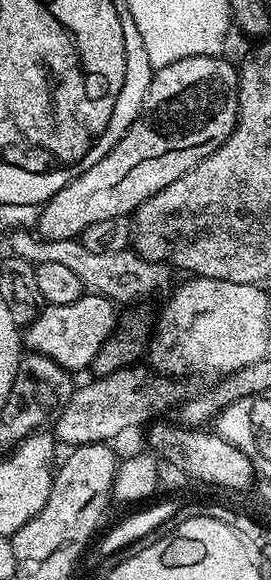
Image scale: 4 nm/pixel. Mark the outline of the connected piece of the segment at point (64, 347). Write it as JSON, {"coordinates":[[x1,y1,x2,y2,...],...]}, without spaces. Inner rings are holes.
{"coordinates":[[85,294,69,304,49,304,32,317,22,340,29,353,45,356,60,368,87,369,118,323,118,314,114,311,111,300,95,294]]}

